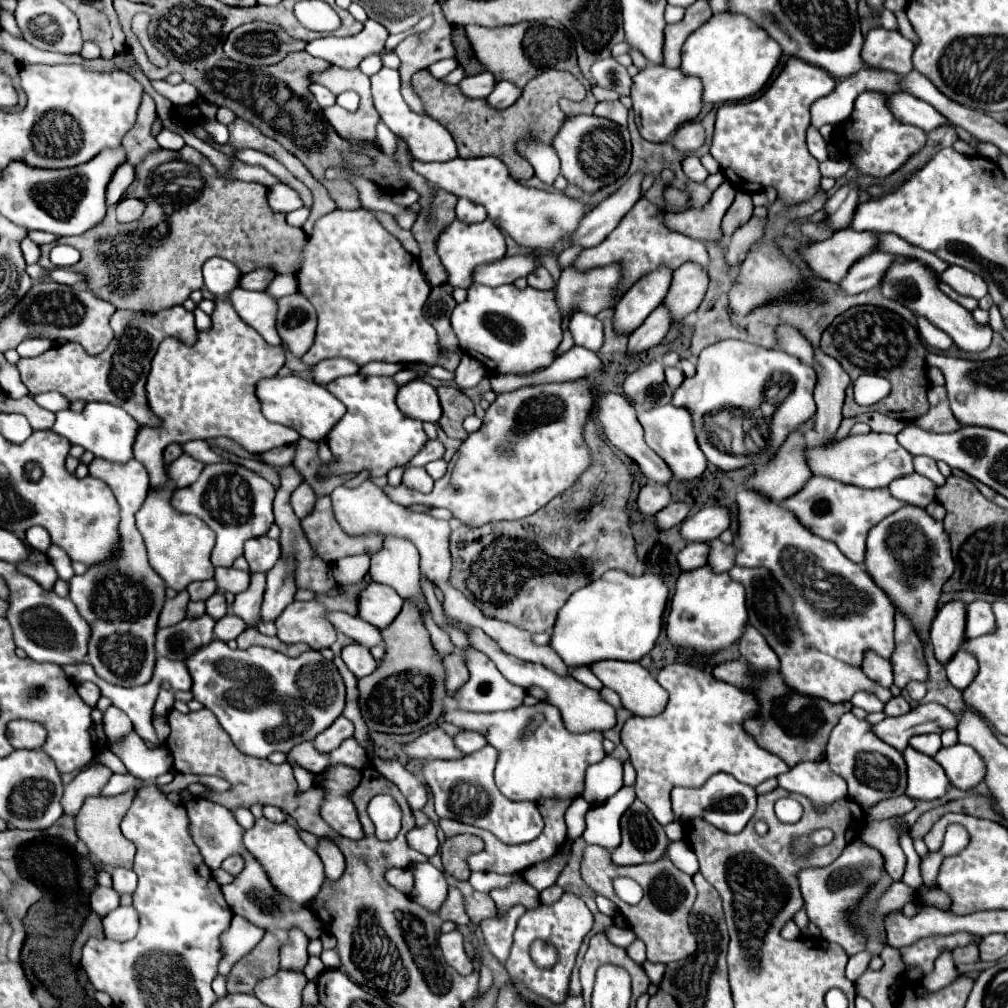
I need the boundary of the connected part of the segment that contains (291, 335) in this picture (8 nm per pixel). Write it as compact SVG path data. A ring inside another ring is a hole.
M290 294L278 300L276 330L282 344L296 356L302 358L314 342L316 312L312 304L298 294Z

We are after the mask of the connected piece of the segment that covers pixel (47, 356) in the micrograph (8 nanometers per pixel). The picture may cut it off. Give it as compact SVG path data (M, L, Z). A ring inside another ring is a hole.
M180 306L160 310L152 316L116 310L110 318L114 340L102 354L90 356L84 352L84 348L80 348L80 344L68 342L64 346L54 346L36 358L20 358L16 366L32 396L42 392L60 392L68 402L110 402L124 408L140 426L158 428L162 420L148 406L144 388L146 374L150 372L150 362L164 336L174 336L180 340L180 326L188 328L192 322L192 312Z

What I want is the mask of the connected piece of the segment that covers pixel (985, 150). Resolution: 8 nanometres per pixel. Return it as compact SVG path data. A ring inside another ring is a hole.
M978 142L978 150L980 150L980 156L984 156L984 158L990 158L990 160L998 162L1000 150L998 150L994 144L990 144L990 142Z

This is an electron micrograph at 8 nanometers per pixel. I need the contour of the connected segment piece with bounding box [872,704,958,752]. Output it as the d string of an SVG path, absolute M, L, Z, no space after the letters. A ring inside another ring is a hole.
M920 704L904 716L884 718L880 724L872 726L876 736L904 752L908 740L916 734L942 734L944 730L954 730L958 726L958 716L940 704Z

